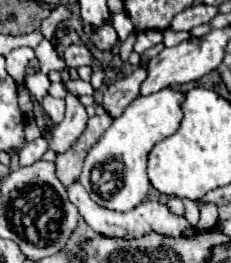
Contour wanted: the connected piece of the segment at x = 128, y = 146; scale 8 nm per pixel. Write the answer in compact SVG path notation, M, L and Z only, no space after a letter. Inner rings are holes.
M165 87L157 93L147 95L147 97L137 97L123 111L123 115L111 123L111 127L105 131L105 135L89 151L89 155L85 159L85 165L83 165L81 179L79 179L79 183L85 187L85 191L89 191L91 199L95 203L99 203L107 209L113 209L113 211L131 211L133 207L137 207L145 199L145 195L149 191L149 185L151 185L149 177L147 177L147 155L149 155L149 151L153 149L155 143L163 141L165 137L173 135L179 129L181 119L183 119L183 109L181 109L183 99L185 99L183 91L175 91L171 87ZM111 159L119 161L119 201L103 199L93 189L93 185L89 181L91 169L107 163Z

